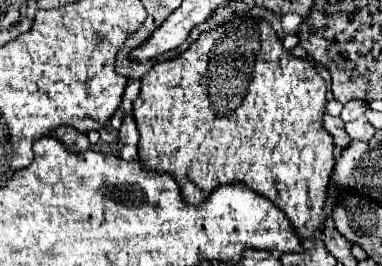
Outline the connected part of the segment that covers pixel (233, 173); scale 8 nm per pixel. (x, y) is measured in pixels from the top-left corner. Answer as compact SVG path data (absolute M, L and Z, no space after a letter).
M235 16L229 22L217 26L209 32L201 32L201 36L183 54L179 54L175 60L163 60L159 64L155 64L141 78L141 92L139 92L137 100L133 102L133 118L135 118L137 130L141 134L139 158L147 164L147 168L171 174L179 182L181 194L183 194L187 204L201 204L205 200L205 196L221 184L245 182L251 190L255 190L257 194L265 196L275 206L279 206L287 214L287 218L291 220L291 224L295 226L295 230L301 238L311 238L311 236L315 236L319 226L325 222L323 206L325 206L325 198L327 198L329 176L331 176L331 170L333 170L333 164L335 164L333 136L329 136L329 132L323 128L323 116L325 116L325 104L327 104L325 92L327 92L327 84L319 76L315 66L309 60L295 58L283 46L277 32L273 30L273 26L267 20L255 20L253 16Z

